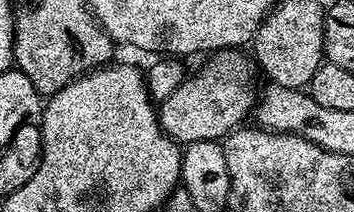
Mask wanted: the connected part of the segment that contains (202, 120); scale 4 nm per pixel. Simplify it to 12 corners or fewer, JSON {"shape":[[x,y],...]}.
{"shape":[[218,50],[159,103],[177,144],[223,139],[253,113],[247,53]]}

